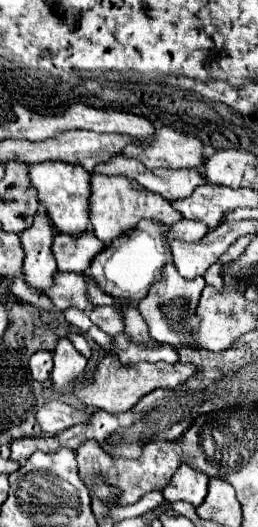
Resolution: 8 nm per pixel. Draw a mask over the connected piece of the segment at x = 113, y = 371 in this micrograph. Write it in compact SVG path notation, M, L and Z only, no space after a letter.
M104 357L98 365L98 369L94 371L92 379L90 381L84 381L80 383L80 387L76 387L74 395L90 405L90 407L96 407L103 409L109 413L117 414L132 409L144 395L152 393L154 389L172 389L172 387L180 387L182 383L186 383L192 375L196 373L196 367L194 365L184 365L184 363L164 363L164 361L158 361L158 363L138 363L134 367L126 367L122 365L118 359L108 359Z

